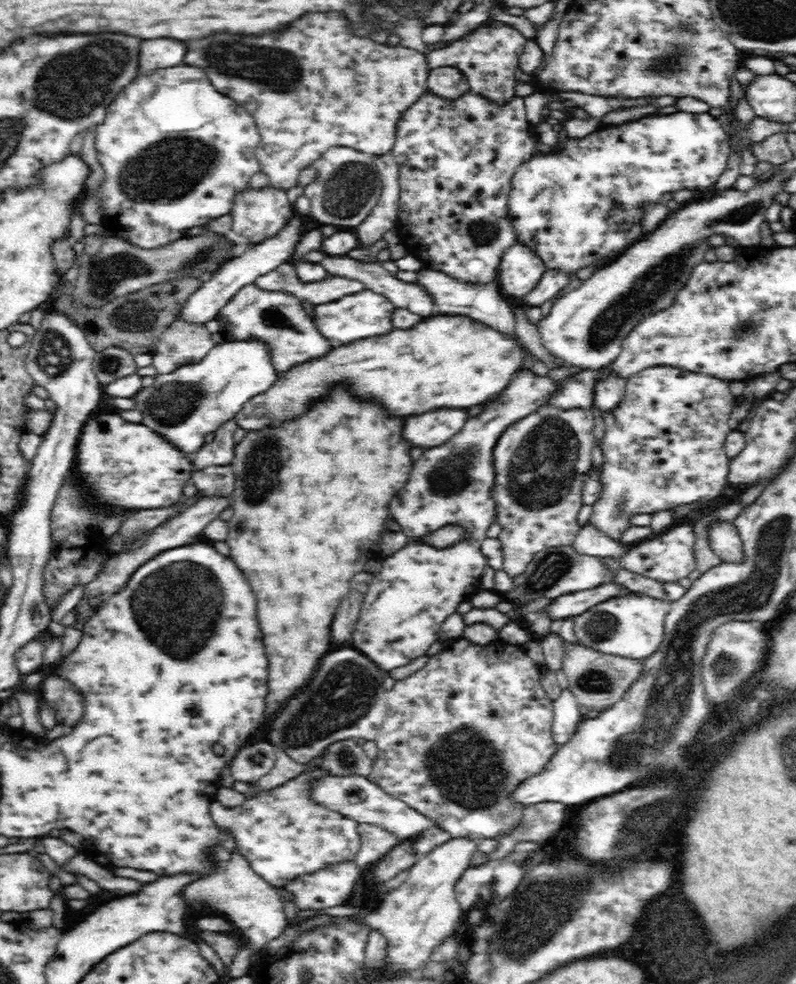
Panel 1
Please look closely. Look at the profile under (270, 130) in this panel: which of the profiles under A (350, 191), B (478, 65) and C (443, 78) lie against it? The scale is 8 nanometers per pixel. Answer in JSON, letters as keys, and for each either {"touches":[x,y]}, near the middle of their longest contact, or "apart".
{"A":{"touches":[345,147]},"B":{"touches":[427,61]},"C":{"touches":[427,79]}}

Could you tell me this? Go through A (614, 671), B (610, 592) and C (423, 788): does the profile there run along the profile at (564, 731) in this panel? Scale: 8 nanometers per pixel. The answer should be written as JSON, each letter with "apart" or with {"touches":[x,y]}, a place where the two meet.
{"A":{"touches":[574,695]},"B":"apart","C":{"touches":[551,725]}}

